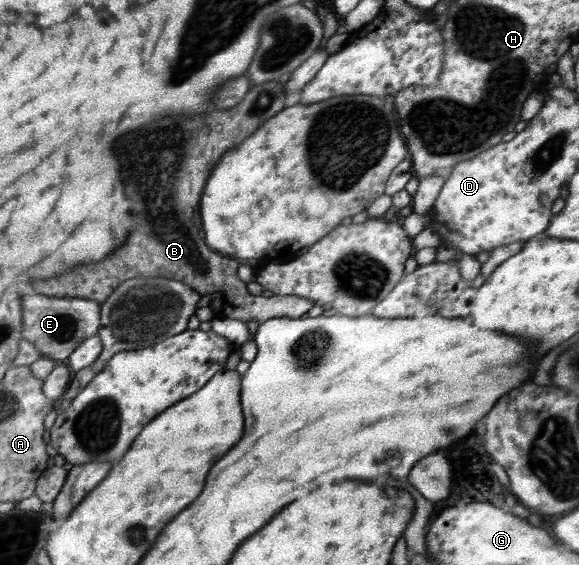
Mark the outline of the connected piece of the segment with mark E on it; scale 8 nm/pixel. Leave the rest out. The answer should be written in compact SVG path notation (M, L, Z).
M25 295L22 297L21 308L24 311L23 340L36 346L43 356L56 361L72 356L73 350L91 335L98 334L101 326L101 305L91 299Z

